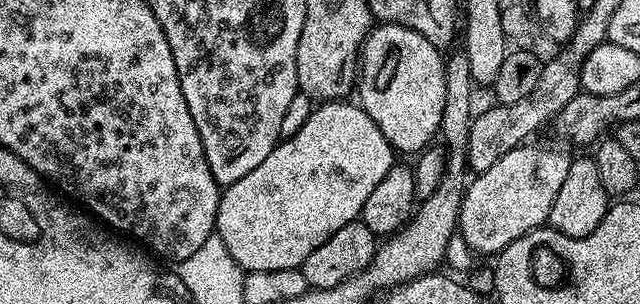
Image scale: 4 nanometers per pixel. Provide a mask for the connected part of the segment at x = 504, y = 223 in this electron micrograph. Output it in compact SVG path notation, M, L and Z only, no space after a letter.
M526 141L511 149L491 169L476 172L468 180L457 225L459 238L474 256L496 256L511 241L519 241L519 237L548 224L551 205L555 205L555 197L567 178L574 156L561 147L544 147L537 142Z

